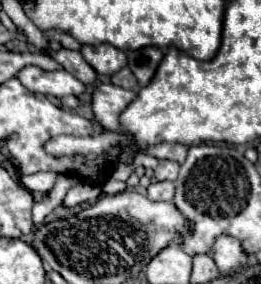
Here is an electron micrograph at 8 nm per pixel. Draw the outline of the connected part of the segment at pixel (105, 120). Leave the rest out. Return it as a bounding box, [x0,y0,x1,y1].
[91,83,133,129]

